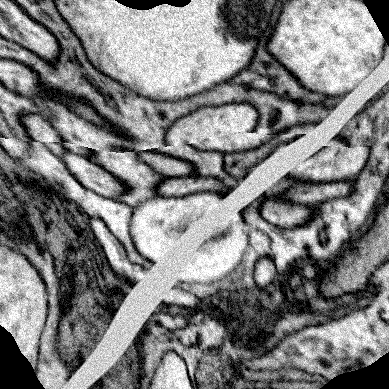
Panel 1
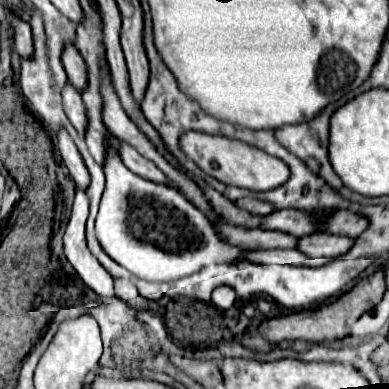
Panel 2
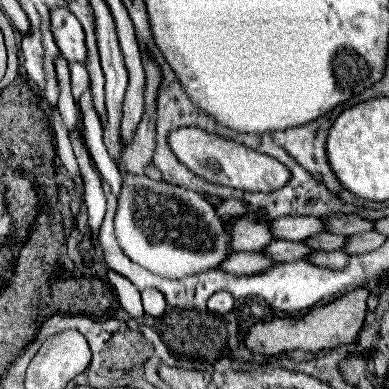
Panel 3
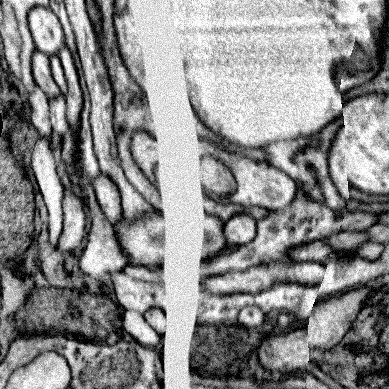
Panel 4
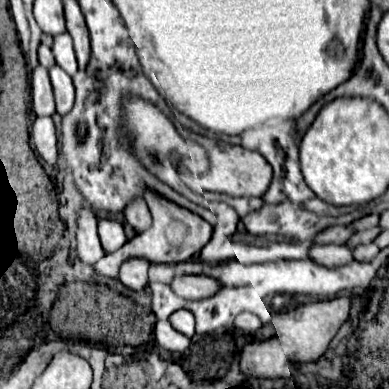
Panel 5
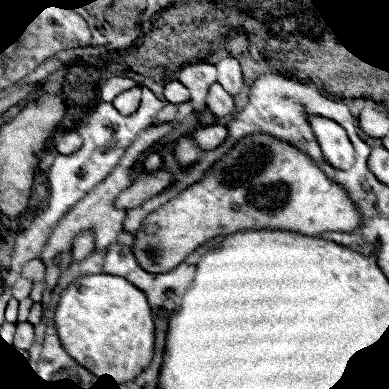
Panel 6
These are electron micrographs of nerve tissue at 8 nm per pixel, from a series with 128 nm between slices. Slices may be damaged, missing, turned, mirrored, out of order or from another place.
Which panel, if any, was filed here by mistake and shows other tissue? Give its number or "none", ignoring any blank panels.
none

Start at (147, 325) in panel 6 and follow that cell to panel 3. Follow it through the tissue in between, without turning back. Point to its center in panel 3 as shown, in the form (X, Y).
(379, 150)

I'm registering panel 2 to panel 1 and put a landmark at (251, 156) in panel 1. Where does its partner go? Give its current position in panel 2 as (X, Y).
(245, 200)

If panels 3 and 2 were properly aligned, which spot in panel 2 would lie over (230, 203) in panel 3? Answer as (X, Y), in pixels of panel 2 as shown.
(218, 204)

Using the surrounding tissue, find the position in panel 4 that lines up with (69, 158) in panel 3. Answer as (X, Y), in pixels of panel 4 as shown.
(56, 169)

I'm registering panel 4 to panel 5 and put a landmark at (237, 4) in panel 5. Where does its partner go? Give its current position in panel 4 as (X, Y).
(241, 19)

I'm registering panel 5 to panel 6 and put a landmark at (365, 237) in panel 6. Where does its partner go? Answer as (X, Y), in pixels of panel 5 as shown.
(108, 50)

